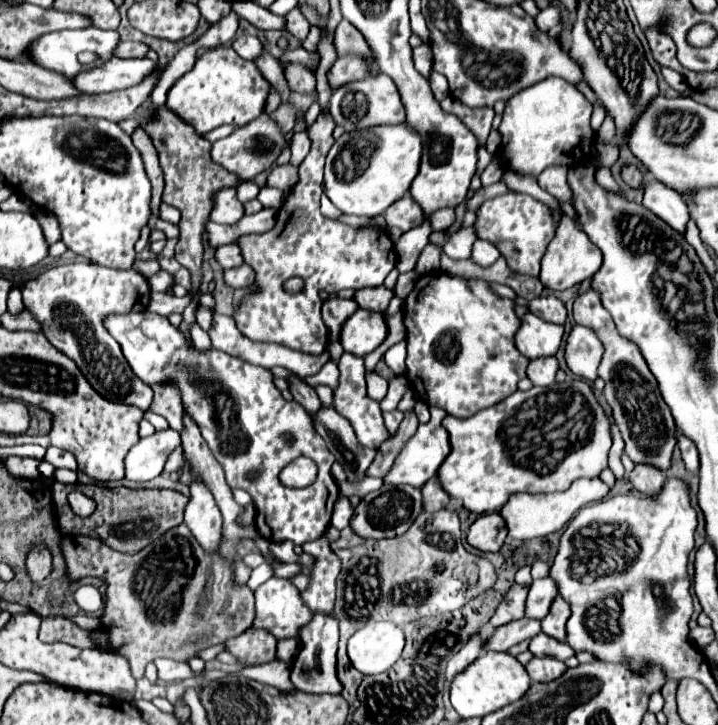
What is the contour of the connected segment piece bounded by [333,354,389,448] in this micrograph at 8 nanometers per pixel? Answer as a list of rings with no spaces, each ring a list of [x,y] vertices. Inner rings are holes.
[[[343,354],[337,366],[339,366],[339,386],[333,390],[333,406],[337,408],[337,412],[341,416],[345,416],[351,422],[361,446],[365,446],[365,448],[381,446],[381,442],[385,442],[385,438],[389,438],[389,434],[383,424],[379,402],[375,402],[367,396],[363,358],[357,358],[353,354]]]

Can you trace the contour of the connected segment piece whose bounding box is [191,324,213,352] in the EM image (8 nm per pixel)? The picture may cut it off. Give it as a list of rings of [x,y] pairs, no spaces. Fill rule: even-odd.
[[[197,324],[191,328],[191,336],[193,336],[193,342],[195,342],[197,350],[205,352],[205,350],[211,350],[211,348],[213,348],[213,344],[209,342],[209,334],[207,334],[207,332],[203,332]]]

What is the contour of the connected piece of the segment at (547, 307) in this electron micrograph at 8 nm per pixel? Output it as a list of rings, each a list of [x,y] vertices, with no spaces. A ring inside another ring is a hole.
[[[539,296],[529,302],[529,308],[535,316],[543,318],[545,322],[565,324],[565,320],[567,320],[567,310],[565,310],[563,302],[555,296]]]

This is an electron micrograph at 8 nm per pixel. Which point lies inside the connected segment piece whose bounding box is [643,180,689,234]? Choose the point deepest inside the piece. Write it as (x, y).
(660, 199)

